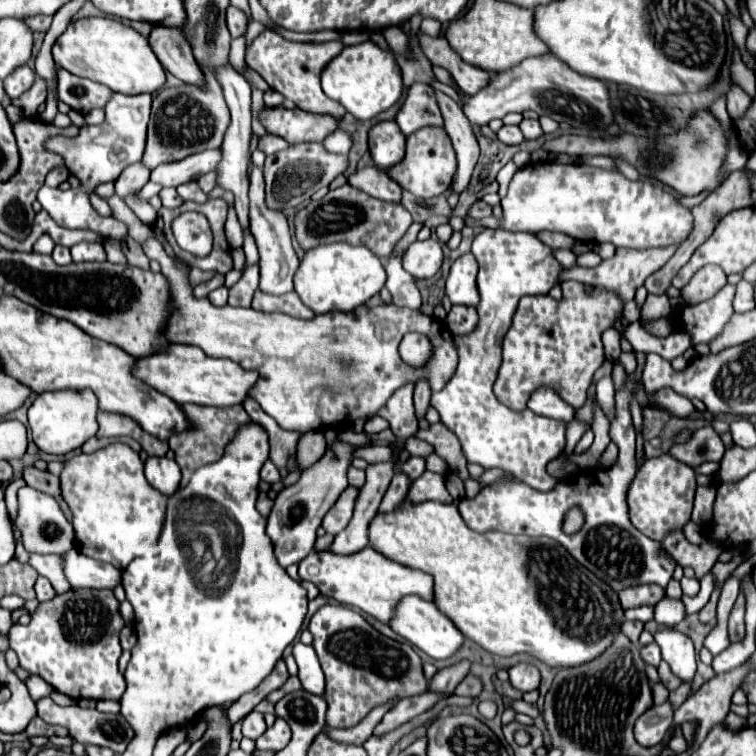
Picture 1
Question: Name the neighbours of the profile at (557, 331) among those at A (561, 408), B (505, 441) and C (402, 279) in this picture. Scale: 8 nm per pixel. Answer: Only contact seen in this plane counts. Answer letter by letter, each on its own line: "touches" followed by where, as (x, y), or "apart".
A: touches (557, 394)
B: touches (496, 396)
C: apart

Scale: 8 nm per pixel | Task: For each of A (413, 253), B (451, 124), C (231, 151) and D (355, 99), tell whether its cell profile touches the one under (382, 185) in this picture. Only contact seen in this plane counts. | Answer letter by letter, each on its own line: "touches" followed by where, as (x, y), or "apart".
A: apart
B: apart
C: apart
D: apart

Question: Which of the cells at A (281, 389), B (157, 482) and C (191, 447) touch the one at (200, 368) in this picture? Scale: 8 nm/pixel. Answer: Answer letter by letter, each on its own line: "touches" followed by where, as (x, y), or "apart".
A: touches (223, 357)
B: apart
C: touches (211, 405)

